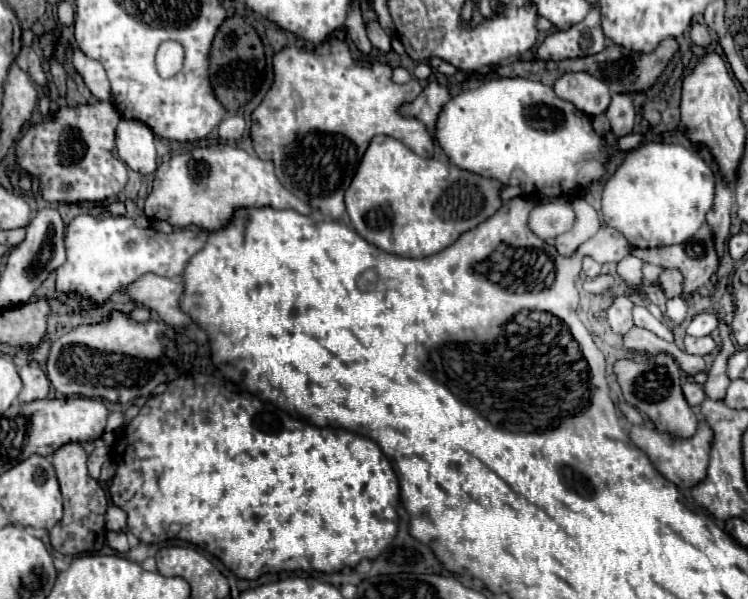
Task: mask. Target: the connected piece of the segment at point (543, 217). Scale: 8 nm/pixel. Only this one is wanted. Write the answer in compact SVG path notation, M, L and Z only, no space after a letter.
M554 201L554 203L540 203L530 211L528 227L538 235L540 239L548 241L554 239L574 225L574 211L570 211L570 205L566 201Z

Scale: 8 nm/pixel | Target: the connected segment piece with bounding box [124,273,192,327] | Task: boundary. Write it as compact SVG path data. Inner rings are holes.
M146 273L140 279L132 281L124 287L124 293L136 303L144 305L160 315L168 325L190 325L192 319L180 311L178 297L182 295L182 281L160 277L154 273Z

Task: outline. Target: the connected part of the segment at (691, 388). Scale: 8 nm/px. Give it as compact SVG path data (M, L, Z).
M686 383L686 385L682 387L682 391L684 391L684 399L688 401L690 407L700 405L700 403L706 399L706 395L704 395L704 391L702 391L702 385L698 385L698 383Z

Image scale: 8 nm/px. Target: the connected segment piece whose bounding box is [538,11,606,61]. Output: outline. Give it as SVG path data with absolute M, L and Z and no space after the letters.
M590 11L582 23L570 27L568 31L550 33L538 45L538 57L550 61L562 61L570 57L596 55L598 51L604 49L604 43L606 39L600 27L600 13Z

